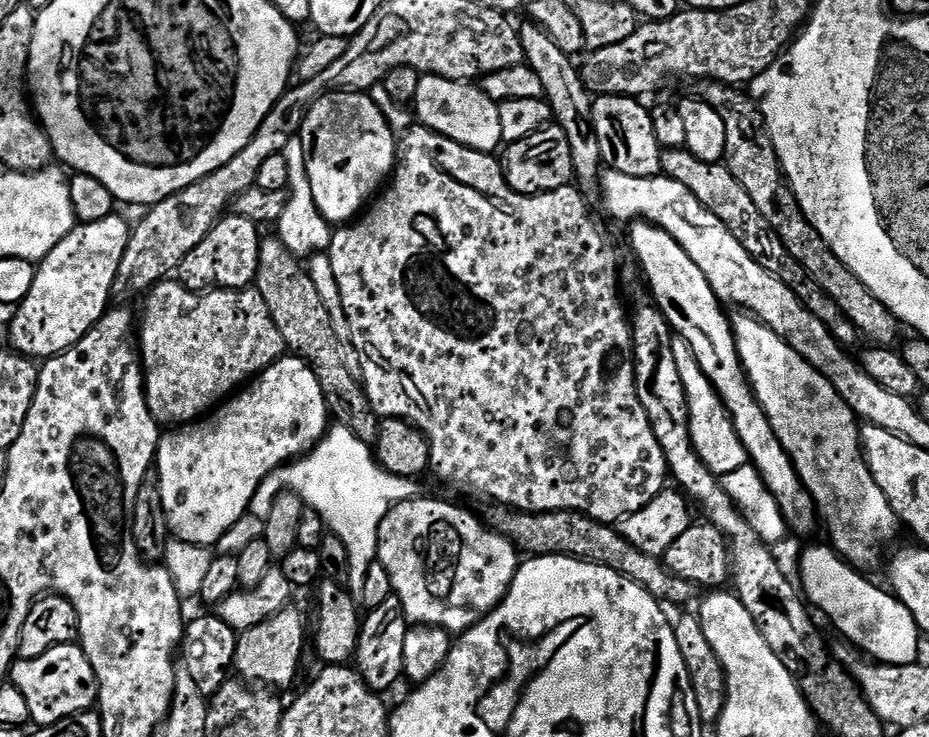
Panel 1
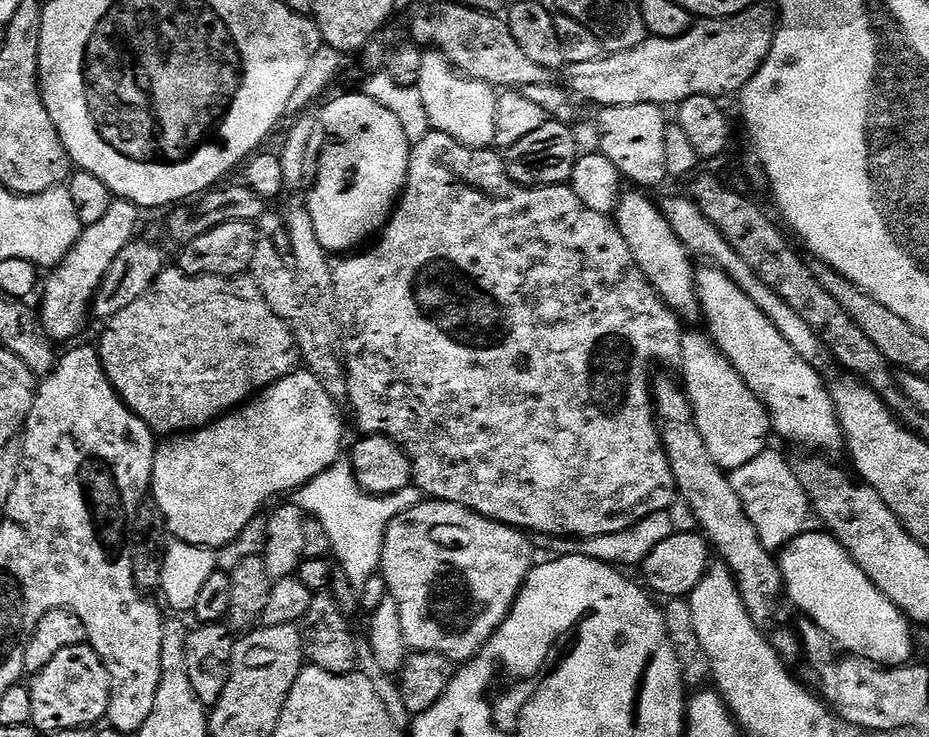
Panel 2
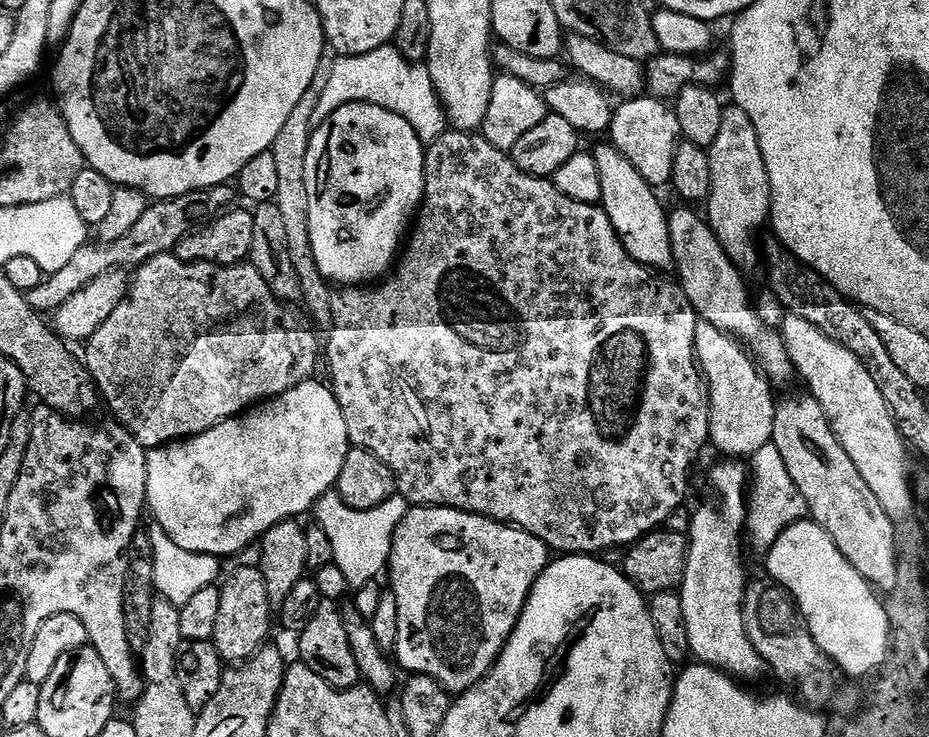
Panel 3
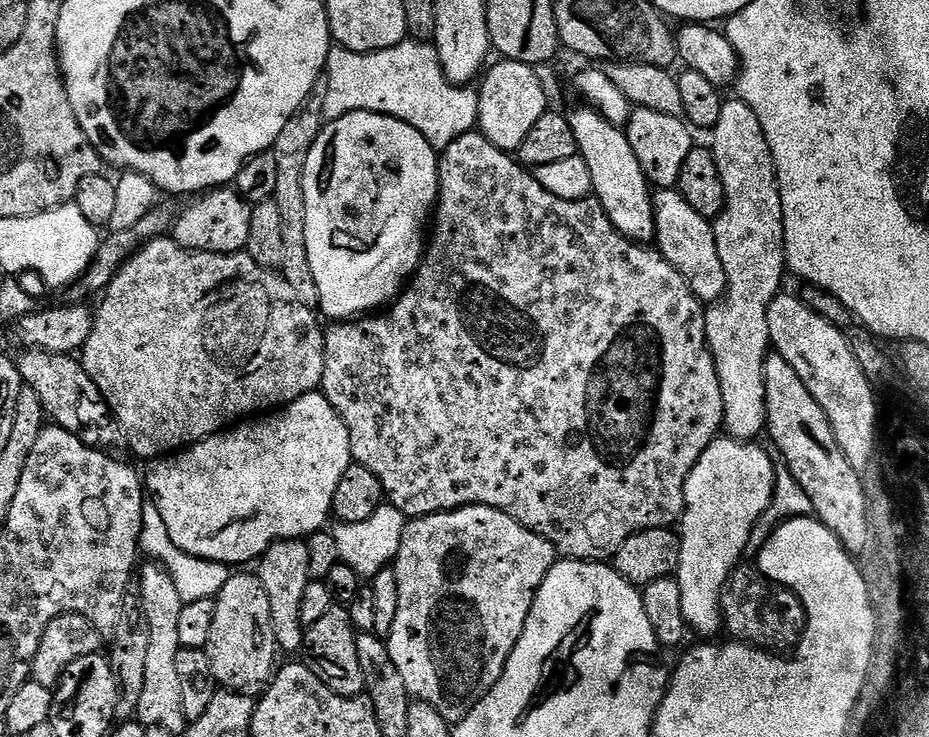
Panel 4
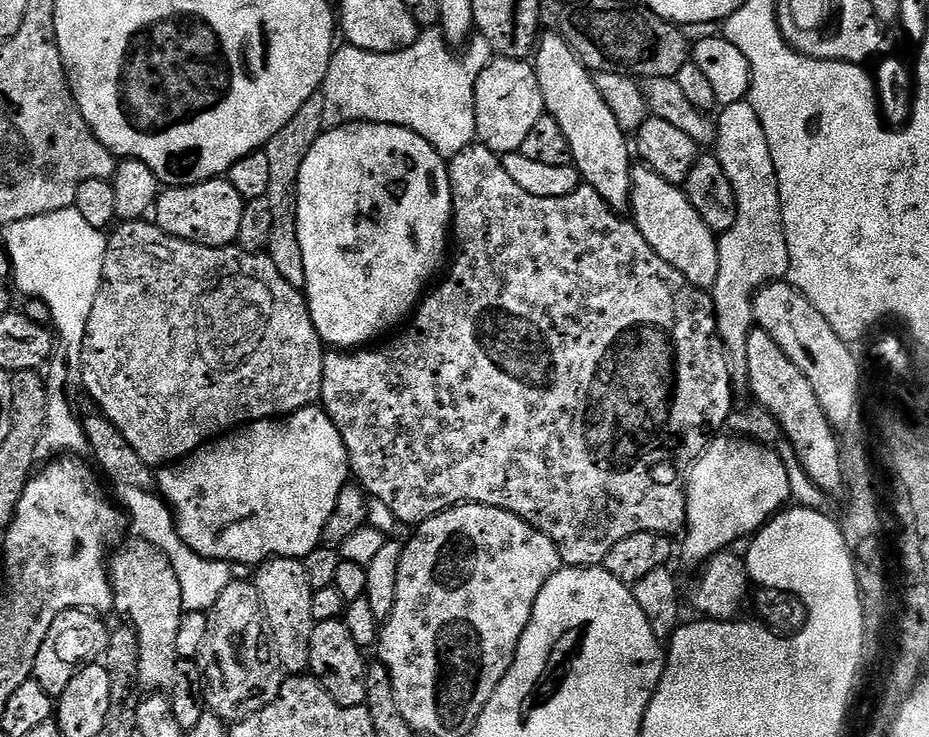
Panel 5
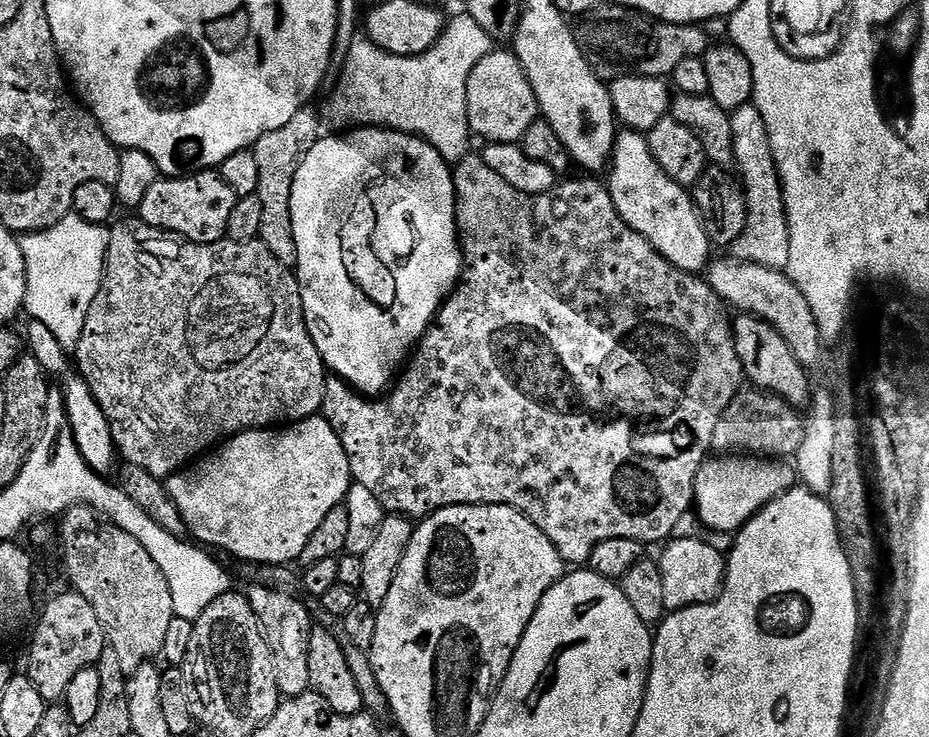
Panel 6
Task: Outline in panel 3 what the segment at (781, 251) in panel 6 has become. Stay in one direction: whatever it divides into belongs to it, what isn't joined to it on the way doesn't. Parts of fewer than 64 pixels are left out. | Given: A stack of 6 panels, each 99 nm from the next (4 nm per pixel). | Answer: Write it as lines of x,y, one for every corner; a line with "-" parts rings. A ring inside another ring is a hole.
735,106
725,107
722,114
722,127
718,130
718,138
714,138
712,147
708,149
708,157
710,158
710,180
712,182
712,192
708,195
706,201
706,219
708,225
714,230
714,234
718,238
718,242
722,246
722,250
726,250
726,254
732,261
736,263
736,267
741,270
747,270
747,268
761,267
762,264
762,252
758,247
758,240
756,244
756,235
760,232
760,227
769,223
772,215
772,191
770,190
770,174
766,174
766,162
762,158
762,146
758,142
758,130
754,130
754,122
750,122
750,114
746,114
746,110
737,108
-
703,322
697,323
694,334
696,362
700,366
710,402
711,447
716,447
724,458
751,458
772,442
774,414
778,403
772,397
773,385
768,383
748,348
734,335

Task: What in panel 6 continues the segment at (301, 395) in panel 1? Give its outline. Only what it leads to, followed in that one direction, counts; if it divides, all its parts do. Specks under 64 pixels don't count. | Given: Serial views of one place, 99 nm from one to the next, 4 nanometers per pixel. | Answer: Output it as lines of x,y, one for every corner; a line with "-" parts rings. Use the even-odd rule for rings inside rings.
317,414
299,420
297,424
250,428
230,436
195,462
167,477
166,483
170,498
174,498
193,541
209,549
221,548
240,560
249,560
252,566
288,566
299,561
302,550
306,550
306,542
310,542
310,534
322,526
322,518
347,500
348,489
354,481
338,434
334,434
323,415

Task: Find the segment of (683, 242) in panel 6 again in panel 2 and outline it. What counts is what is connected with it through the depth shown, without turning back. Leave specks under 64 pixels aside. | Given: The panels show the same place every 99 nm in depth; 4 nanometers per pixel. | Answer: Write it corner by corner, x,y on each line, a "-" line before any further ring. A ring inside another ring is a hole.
715,266
697,267
696,293
702,320
705,325
708,323
707,331
710,333
712,341
724,357
732,363
734,370
738,370
738,374
744,379
746,386
750,386
752,393
764,404
764,408
768,411
771,431
775,435
777,432
782,439
789,440
792,444
801,444
804,450
841,447
842,433
838,414
832,401
829,385
827,383
824,385
824,380
820,377
821,369
806,362
806,358
802,358
798,354
798,350
794,350
794,346
790,346
790,342
786,342
786,338
782,338
782,334
778,334
778,330
770,322
770,318
766,318
766,314
762,314
762,310
758,310
758,306
754,306
754,302
750,302
748,295
722,269

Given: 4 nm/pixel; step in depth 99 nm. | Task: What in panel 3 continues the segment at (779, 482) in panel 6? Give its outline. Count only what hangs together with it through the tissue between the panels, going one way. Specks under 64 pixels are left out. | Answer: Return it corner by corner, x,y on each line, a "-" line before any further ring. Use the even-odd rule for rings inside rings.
728,458
724,464
716,464
708,476
708,484
712,487
712,500
704,504
692,516
692,525
686,528
688,537
688,557
686,558
686,574
678,589
682,602
682,614
686,618
686,634
688,635
688,651
699,663
719,668
740,682
756,680
765,675
766,665
746,634
744,625
744,556
740,553
740,536
745,535
748,523
748,504
750,493
750,472
743,463

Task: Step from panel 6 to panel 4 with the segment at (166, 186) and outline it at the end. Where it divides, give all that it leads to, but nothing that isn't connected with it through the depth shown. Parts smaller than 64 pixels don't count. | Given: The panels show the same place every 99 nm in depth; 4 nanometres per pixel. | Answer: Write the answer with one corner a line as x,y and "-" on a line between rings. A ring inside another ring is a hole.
228,186
211,189
197,195
189,208
180,208
172,224
170,238
188,252
210,254
234,254
248,247
250,238
250,214
252,205

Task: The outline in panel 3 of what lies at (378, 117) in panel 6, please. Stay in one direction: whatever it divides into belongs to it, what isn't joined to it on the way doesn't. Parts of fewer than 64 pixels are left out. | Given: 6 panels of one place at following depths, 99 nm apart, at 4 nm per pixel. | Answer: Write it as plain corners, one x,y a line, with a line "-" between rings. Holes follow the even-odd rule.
385,46
370,50
370,54
357,56
337,55
332,60
330,79
322,98
318,98
318,107
314,110
313,125
326,122
334,110
342,106
359,102
382,106
410,122
418,138
427,146
436,141
443,132
449,131
448,116
440,104
434,90
427,67
423,63
411,64
395,46

